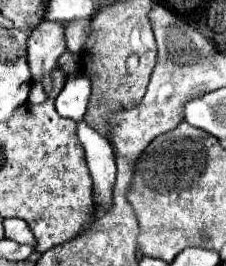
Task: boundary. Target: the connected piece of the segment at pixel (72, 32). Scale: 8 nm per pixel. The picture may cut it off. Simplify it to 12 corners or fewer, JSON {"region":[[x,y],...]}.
{"region":[[91,19],[67,23],[67,49],[79,55]]}

